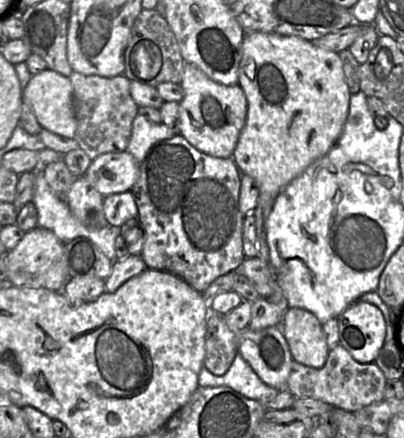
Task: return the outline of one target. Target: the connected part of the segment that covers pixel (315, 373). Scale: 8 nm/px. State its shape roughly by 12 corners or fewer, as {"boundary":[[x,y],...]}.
{"boundary":[[340,344],[322,368],[293,360],[296,398],[350,412],[383,400],[386,378]]}

